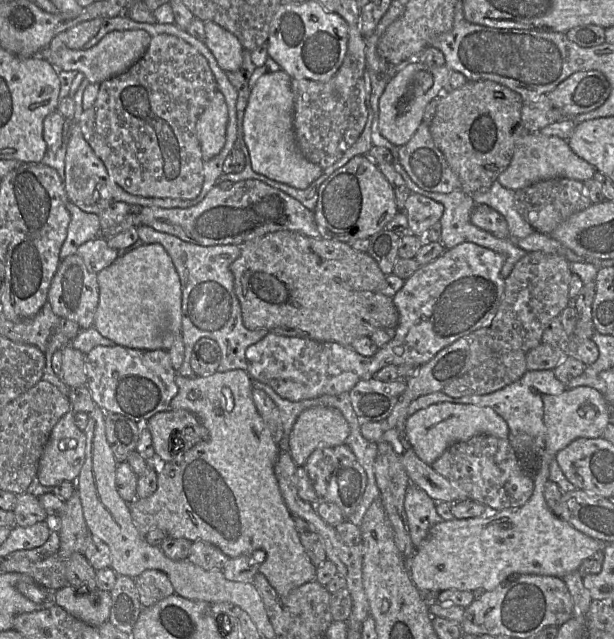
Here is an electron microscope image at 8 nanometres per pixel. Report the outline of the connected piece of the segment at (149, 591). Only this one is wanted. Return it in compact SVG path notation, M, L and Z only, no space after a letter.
M155 569L145 570L136 577L135 586L143 608L148 608L175 593L168 576Z

